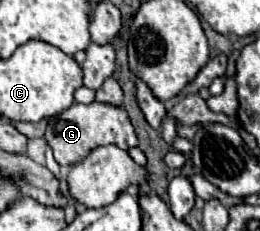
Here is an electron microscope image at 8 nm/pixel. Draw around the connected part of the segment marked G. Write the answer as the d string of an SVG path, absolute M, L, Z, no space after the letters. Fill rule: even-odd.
M92 102L92 104L72 104L68 110L60 112L56 118L48 120L44 140L54 152L54 158L60 166L76 164L84 160L84 156L102 144L114 144L122 150L128 150L132 146L138 146L136 132L128 120L128 114L124 108Z

